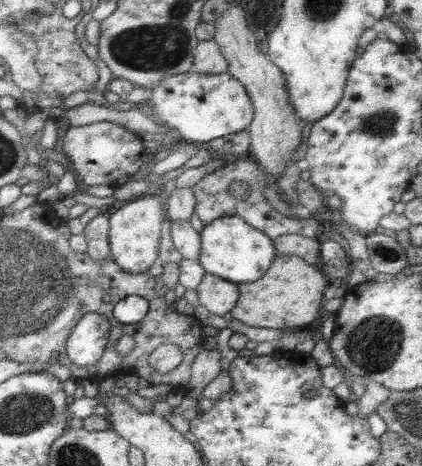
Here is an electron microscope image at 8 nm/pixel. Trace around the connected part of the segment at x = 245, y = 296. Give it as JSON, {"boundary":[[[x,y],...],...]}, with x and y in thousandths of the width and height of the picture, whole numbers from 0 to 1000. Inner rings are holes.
{"boundary":[[[697,547],[654,549],[645,569],[602,607],[564,609],[566,639],[543,667],[555,685],[602,702],[640,706],[727,704],[756,680],[758,655],[768,642],[768,620],[784,607],[751,569],[735,569],[713,552]]]}

